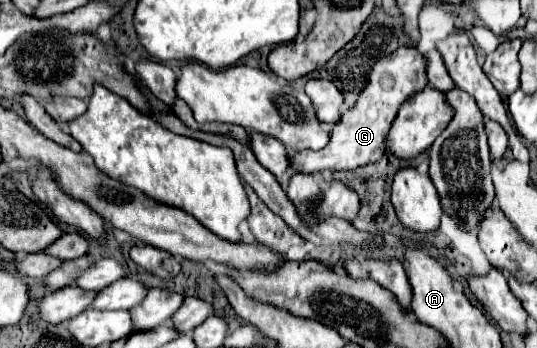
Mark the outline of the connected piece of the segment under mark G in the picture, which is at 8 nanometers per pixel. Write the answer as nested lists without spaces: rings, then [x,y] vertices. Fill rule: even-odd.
[[[398,47],[392,55],[380,59],[368,79],[368,85],[360,93],[356,105],[342,115],[340,123],[332,125],[330,141],[322,151],[296,151],[290,155],[290,167],[296,173],[316,173],[316,171],[348,171],[360,165],[378,161],[386,153],[388,131],[396,119],[398,107],[416,91],[428,85],[426,77],[428,59],[416,47]]]

